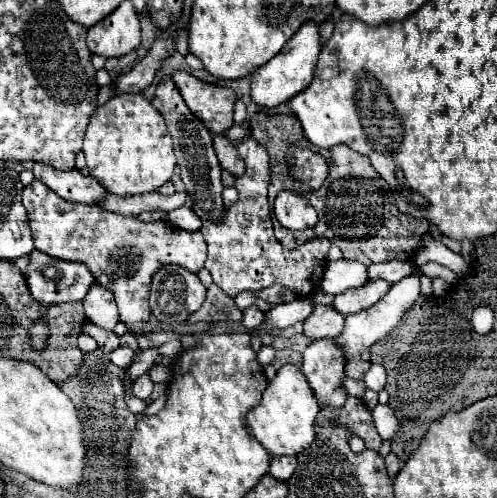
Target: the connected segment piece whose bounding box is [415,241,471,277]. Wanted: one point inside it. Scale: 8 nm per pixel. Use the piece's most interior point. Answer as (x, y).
(435, 251)

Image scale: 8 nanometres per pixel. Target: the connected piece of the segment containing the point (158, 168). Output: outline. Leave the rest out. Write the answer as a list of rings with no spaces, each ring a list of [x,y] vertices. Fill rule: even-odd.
[[[121,93],[97,107],[89,119],[83,153],[91,177],[95,177],[107,193],[143,195],[157,191],[173,175],[175,155],[171,135],[159,111],[141,93]]]

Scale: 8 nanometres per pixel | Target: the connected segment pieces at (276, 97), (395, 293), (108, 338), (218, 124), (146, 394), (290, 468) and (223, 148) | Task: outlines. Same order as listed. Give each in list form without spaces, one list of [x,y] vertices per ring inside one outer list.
[[[303,25],[303,29],[299,29],[295,33],[295,37],[291,37],[291,41],[287,41],[287,45],[281,49],[279,55],[275,55],[271,61],[267,61],[267,65],[259,67],[251,75],[253,103],[271,109],[271,107],[279,107],[281,103],[287,103],[291,97],[301,93],[313,81],[313,71],[315,71],[319,53],[321,53],[319,27],[317,25]]]
[[[421,273],[405,277],[403,281],[393,285],[389,289],[389,293],[379,303],[375,303],[371,309],[365,309],[363,313],[357,313],[357,315],[351,315],[345,319],[345,329],[341,331],[339,337],[335,337],[335,345],[339,345],[343,349],[343,357],[347,361],[347,367],[345,367],[347,377],[363,379],[363,375],[367,373],[371,363],[361,359],[361,353],[367,351],[375,341],[383,339],[393,327],[397,327],[401,323],[405,311],[419,299],[419,277],[421,277]]]
[[[86,322],[82,327],[83,333],[93,337],[97,342],[97,347],[105,353],[115,351],[115,347],[119,347],[119,337],[113,331],[101,329],[93,323]]]
[[[175,71],[171,79],[185,105],[211,133],[225,133],[233,125],[233,103],[237,101],[233,89],[203,83],[185,71]]]
[[[141,375],[133,385],[133,395],[139,397],[139,399],[147,401],[151,397],[151,391],[153,391],[153,383],[151,383],[151,379],[147,375]]]
[[[287,455],[285,457],[273,457],[269,473],[279,481],[287,481],[293,475],[295,467],[297,467],[297,459],[295,457],[287,457]]]
[[[215,135],[213,137],[213,147],[215,147],[217,159],[219,159],[219,163],[221,163],[223,169],[227,169],[235,177],[241,177],[245,173],[243,159],[239,157],[235,145],[225,135]]]

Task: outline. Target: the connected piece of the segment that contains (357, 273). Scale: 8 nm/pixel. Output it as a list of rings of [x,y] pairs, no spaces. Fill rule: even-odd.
[[[339,259],[339,261],[331,261],[331,263],[325,265],[323,279],[321,279],[321,289],[325,293],[339,295],[339,293],[343,293],[347,289],[361,287],[367,281],[369,281],[367,267],[363,263]]]

